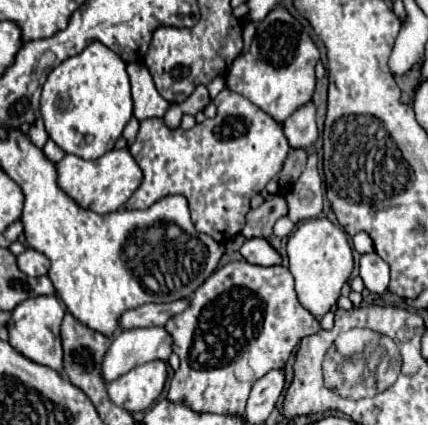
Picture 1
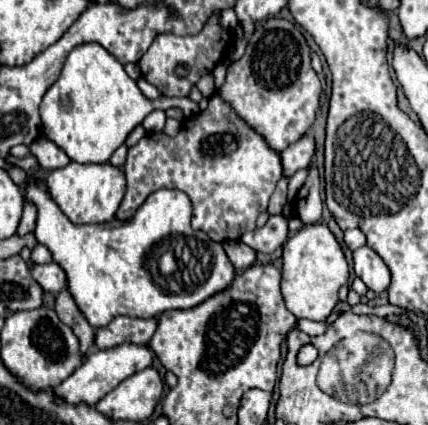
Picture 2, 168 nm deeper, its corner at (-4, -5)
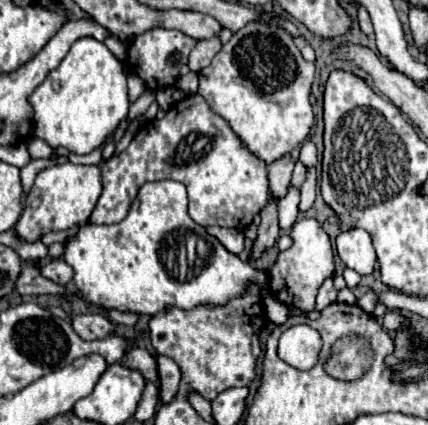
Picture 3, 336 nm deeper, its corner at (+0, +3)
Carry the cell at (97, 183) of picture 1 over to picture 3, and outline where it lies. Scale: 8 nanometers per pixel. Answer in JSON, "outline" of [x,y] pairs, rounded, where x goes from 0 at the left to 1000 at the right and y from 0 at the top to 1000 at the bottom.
{"outline":[[[154,381],[154,386],[103,395],[84,414],[84,428],[61,466],[61,489],[51,499],[51,513],[37,527],[42,555],[61,560],[65,569],[79,569],[103,546],[159,541],[168,532],[201,527],[215,494],[229,480],[234,452],[238,452],[234,391],[182,391],[168,381]]]}

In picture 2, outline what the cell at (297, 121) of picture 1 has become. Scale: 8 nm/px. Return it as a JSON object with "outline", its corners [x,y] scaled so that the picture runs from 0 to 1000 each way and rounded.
{"outline":[[[715,315],[710,325],[701,325],[692,339],[673,344],[654,362],[664,414],[687,414],[687,405],[720,395],[729,367],[734,367],[734,325],[724,315]]]}

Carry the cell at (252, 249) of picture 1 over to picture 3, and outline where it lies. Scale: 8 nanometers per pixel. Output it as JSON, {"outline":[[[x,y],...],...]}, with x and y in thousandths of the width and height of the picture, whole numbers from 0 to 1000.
{"outline":[[[486,532],[481,536],[486,551],[495,551],[500,560],[514,565],[514,574],[542,593],[542,598],[561,598],[570,588],[570,551],[561,541],[547,536],[519,536],[519,532]]]}

